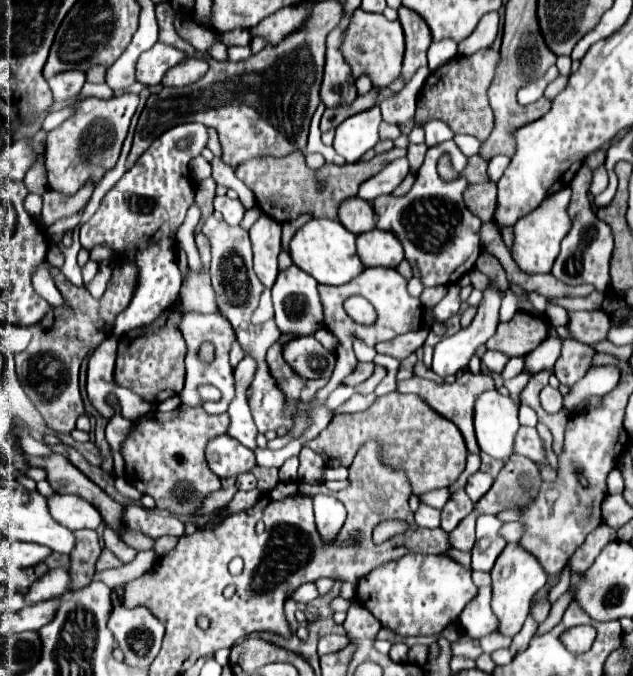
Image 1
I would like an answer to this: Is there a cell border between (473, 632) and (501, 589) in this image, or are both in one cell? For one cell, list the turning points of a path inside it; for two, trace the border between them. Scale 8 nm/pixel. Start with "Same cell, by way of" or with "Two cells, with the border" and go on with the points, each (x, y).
Two cells, with the border (491, 573), (491, 607), (494, 611), (494, 614), (498, 617), (499, 620), (498, 631)

